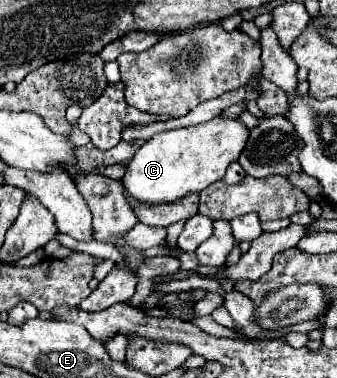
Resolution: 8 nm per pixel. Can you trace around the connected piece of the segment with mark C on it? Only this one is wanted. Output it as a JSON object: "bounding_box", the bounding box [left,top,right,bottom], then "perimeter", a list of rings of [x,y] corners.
{"bounding_box":[123,118,249,204],"perimeter":[[[213,118],[205,124],[155,134],[127,164],[123,186],[127,196],[139,204],[171,204],[189,194],[199,194],[225,176],[227,166],[239,158],[249,130],[231,118]]]}

